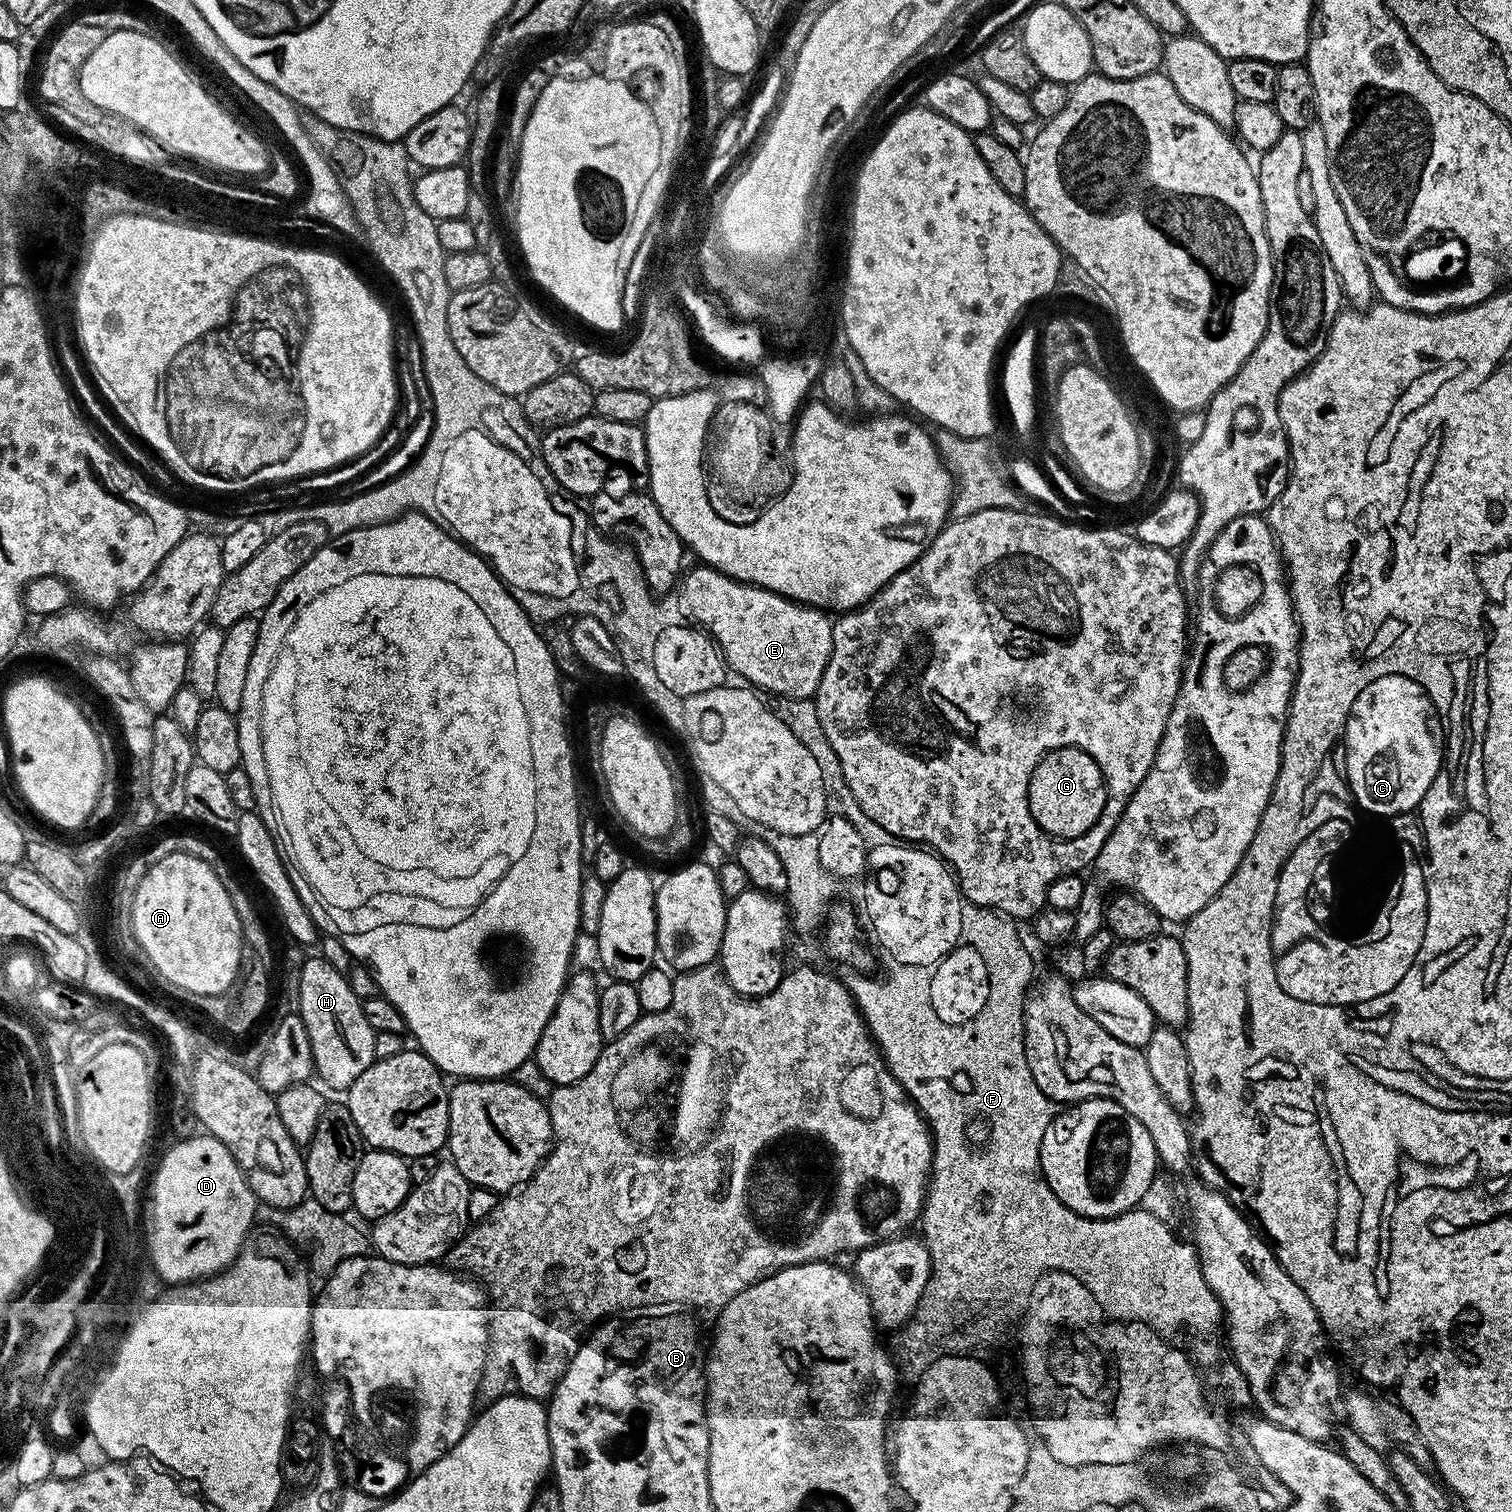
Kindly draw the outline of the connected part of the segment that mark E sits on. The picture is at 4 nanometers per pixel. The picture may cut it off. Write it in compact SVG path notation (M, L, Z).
M689 567L679 581L680 600L684 603L685 610L697 620L693 621L719 645L728 667L757 687L780 696L788 696L791 700L815 697L832 653L833 621L829 613L813 608L810 604L797 604L795 600L788 600L765 588L757 588L754 584L743 584L716 568L696 567L700 568Z

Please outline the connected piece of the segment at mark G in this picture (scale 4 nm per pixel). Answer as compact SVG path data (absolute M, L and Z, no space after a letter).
M1062 747L1045 753L1028 783L1028 805L1033 823L1049 836L1072 840L1091 831L1108 804L1104 772L1092 756L1080 748Z

